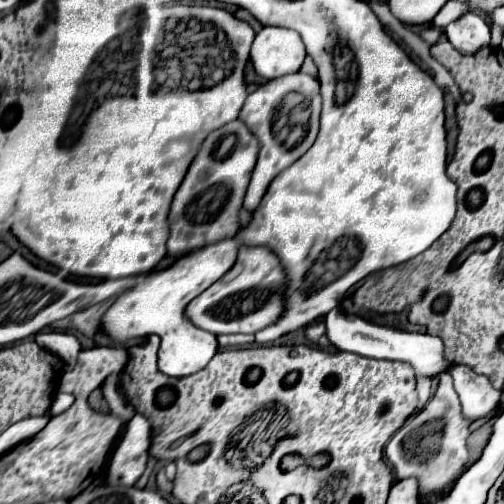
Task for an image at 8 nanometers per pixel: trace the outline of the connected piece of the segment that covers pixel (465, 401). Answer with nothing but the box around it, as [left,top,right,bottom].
[450,365,502,421]

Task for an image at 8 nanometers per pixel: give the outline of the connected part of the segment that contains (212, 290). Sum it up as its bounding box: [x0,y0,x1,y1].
[186,247,284,335]

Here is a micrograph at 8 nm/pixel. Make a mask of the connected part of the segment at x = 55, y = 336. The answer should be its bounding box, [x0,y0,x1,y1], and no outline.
[34,331,80,367]

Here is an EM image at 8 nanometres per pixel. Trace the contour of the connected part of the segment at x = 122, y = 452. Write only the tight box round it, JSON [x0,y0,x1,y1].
[108,415,150,487]

